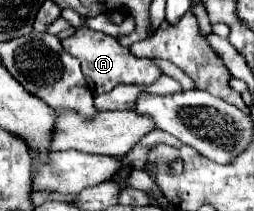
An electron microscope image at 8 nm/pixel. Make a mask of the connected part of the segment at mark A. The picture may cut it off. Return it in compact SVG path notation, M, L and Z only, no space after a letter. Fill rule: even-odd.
M81 28L77 30L75 36L65 38L61 44L65 52L69 52L81 62L83 76L95 96L101 92L111 92L117 84L153 84L163 74L155 62L145 58L135 58L129 52L129 48L121 48L113 36L105 36L103 32Z

